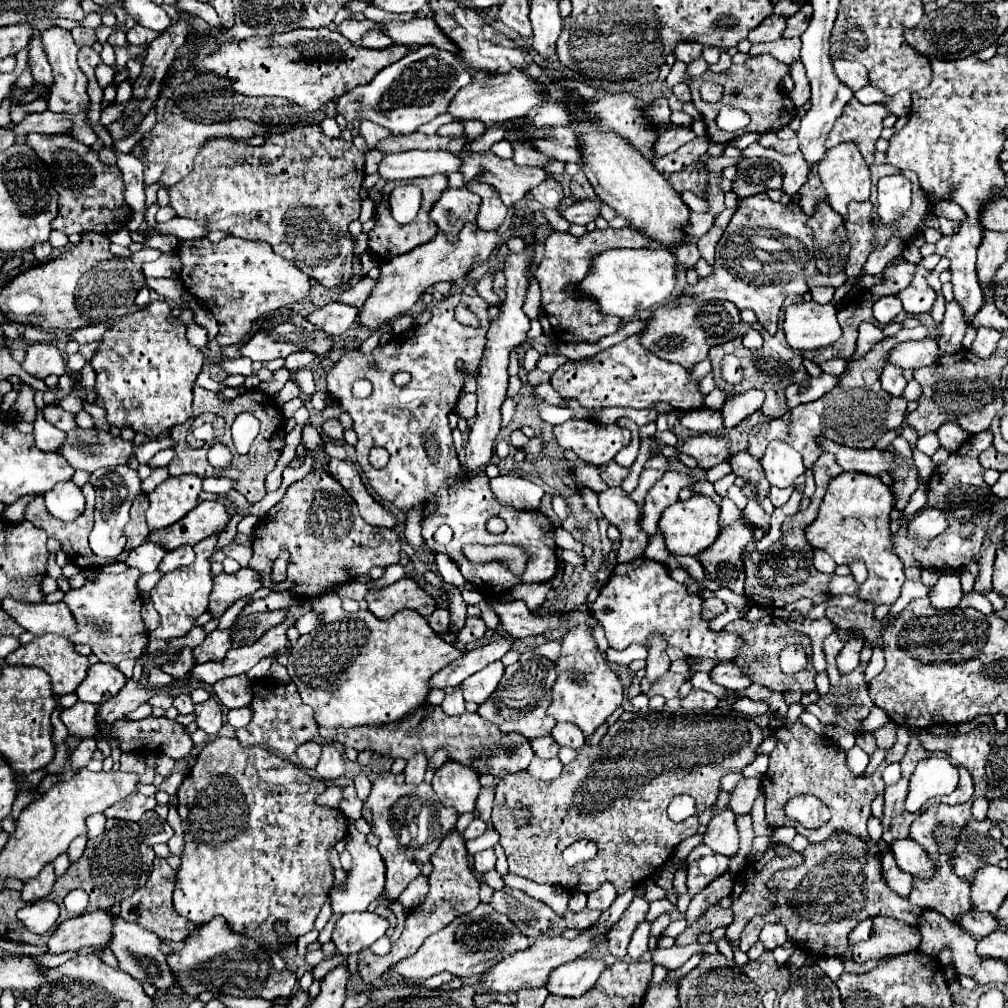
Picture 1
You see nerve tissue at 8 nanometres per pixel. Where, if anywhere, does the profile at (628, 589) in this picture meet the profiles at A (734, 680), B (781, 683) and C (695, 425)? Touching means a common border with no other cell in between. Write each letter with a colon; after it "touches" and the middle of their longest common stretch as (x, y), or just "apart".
A: touches (725, 662)
B: touches (738, 635)
C: apart

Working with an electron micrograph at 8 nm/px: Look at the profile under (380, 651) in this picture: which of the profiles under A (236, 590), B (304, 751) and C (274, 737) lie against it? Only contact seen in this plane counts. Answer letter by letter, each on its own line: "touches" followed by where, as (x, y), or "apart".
A: apart
B: apart
C: touches (304, 702)

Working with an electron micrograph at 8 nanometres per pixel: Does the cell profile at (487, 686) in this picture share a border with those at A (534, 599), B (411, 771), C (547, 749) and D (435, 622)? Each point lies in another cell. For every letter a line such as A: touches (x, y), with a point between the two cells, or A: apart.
A: apart
B: apart
C: apart
D: apart

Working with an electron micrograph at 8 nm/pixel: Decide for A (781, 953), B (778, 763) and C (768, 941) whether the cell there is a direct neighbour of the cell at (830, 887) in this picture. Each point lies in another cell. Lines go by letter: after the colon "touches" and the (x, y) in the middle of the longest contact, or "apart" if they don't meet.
A: touches (792, 942)
B: touches (863, 844)
C: touches (774, 923)

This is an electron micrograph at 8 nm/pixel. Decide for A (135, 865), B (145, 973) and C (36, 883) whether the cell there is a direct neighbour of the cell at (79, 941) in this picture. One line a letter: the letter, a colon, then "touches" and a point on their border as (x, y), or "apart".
A: touches (100, 909)
B: touches (113, 931)
C: apart

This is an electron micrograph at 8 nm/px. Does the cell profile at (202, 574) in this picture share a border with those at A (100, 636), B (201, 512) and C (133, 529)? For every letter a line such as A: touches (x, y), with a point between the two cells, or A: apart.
A: touches (145, 644)
B: touches (204, 539)
C: apart

